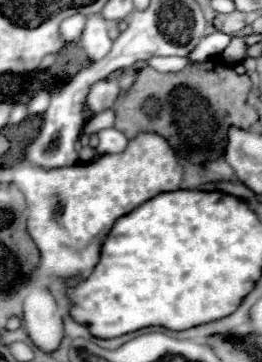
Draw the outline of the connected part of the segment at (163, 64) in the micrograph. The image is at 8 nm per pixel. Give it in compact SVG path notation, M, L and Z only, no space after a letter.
M153 57L153 59L147 59L147 65L157 71L179 71L191 65L191 61L185 57Z

